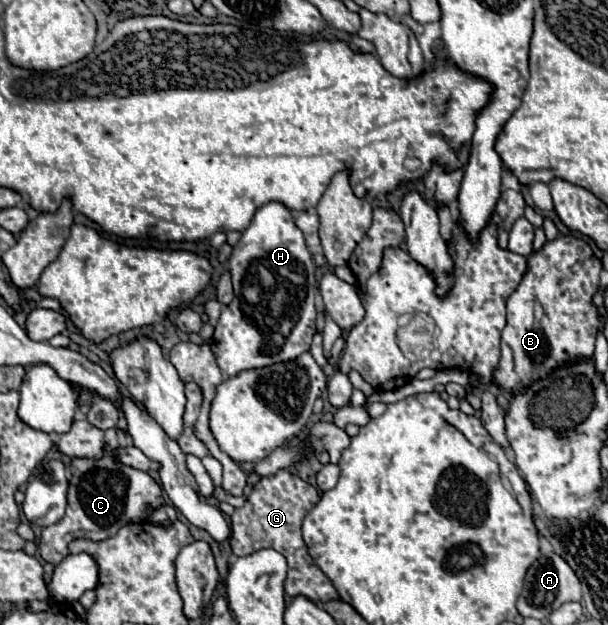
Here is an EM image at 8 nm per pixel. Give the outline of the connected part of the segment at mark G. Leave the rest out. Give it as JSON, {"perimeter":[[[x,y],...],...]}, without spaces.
{"perimeter":[[[281,469],[271,477],[263,477],[255,487],[249,499],[241,509],[235,509],[231,515],[231,549],[235,555],[249,555],[255,551],[261,551],[265,547],[271,547],[279,551],[289,565],[287,579],[285,579],[285,593],[289,597],[305,595],[315,603],[325,603],[329,599],[337,599],[337,591],[333,583],[321,573],[321,569],[315,567],[307,545],[301,537],[301,521],[303,517],[317,505],[319,493],[315,487],[299,479],[297,475]]]}

